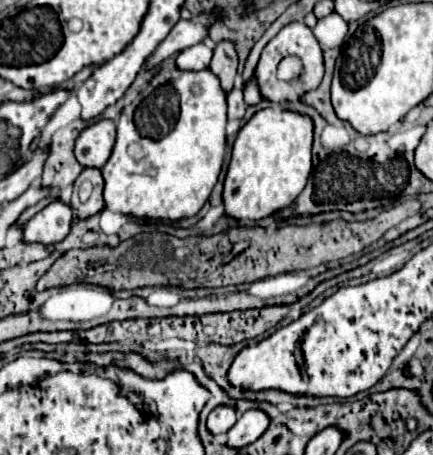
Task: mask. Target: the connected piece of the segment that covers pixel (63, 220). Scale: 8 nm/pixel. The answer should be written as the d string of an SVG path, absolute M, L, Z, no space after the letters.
M62 200L52 202L24 226L22 240L26 244L32 244L32 242L56 244L68 236L72 218L74 218L72 208L66 202Z

